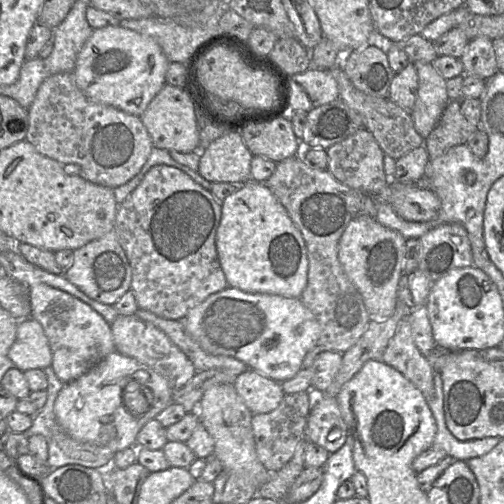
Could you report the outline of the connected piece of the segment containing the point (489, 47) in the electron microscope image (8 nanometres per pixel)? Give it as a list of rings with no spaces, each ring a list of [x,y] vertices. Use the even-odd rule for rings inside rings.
[[[480,36],[468,43],[460,57],[464,73],[488,80],[498,72],[492,39]]]

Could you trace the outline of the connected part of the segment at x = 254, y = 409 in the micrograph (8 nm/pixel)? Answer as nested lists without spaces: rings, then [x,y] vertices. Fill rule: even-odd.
[[[253,369],[237,375],[233,386],[252,414],[271,412],[285,395],[279,382]]]

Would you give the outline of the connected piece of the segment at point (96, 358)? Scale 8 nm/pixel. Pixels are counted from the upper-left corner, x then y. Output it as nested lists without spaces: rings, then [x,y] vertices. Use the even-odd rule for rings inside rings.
[[[45,284],[31,285],[28,292],[30,317],[41,324],[52,352],[51,366],[64,384],[76,380],[115,350],[111,325],[86,303]]]

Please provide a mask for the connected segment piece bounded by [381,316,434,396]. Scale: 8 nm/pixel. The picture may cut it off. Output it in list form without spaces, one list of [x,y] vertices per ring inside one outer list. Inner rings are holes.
[[[407,316],[401,321],[395,335],[388,342],[381,360],[399,371],[413,385],[415,385],[425,396],[425,393],[432,393],[434,367],[429,358],[423,356],[416,347],[412,335],[410,321]]]

